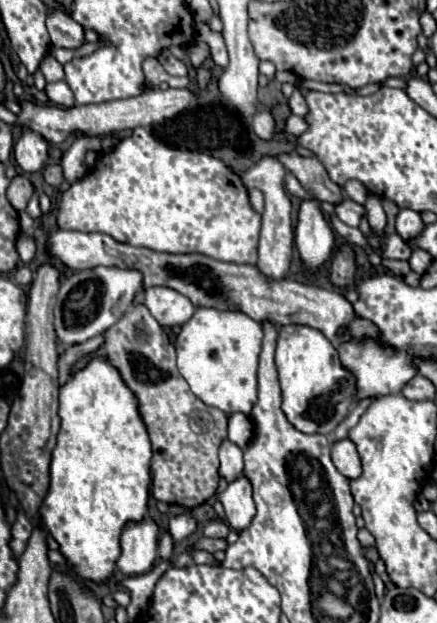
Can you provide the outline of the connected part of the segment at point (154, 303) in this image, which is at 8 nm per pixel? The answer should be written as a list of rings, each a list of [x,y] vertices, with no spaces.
[[[165,286],[147,288],[143,304],[149,308],[153,318],[167,328],[185,324],[195,312],[195,306],[183,294]]]

